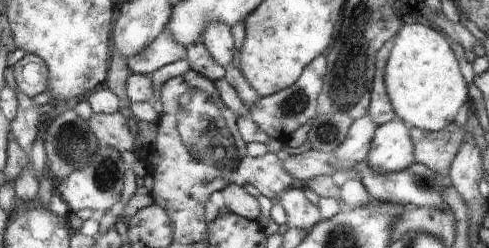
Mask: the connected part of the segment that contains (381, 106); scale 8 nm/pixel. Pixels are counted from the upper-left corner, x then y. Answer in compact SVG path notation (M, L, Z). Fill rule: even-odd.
M393 40L386 41L376 55L375 73L371 88L368 113L369 117L371 117L371 121L377 126L393 121L393 119L397 118L389 96L387 95L384 83L385 64L391 53L392 47Z

